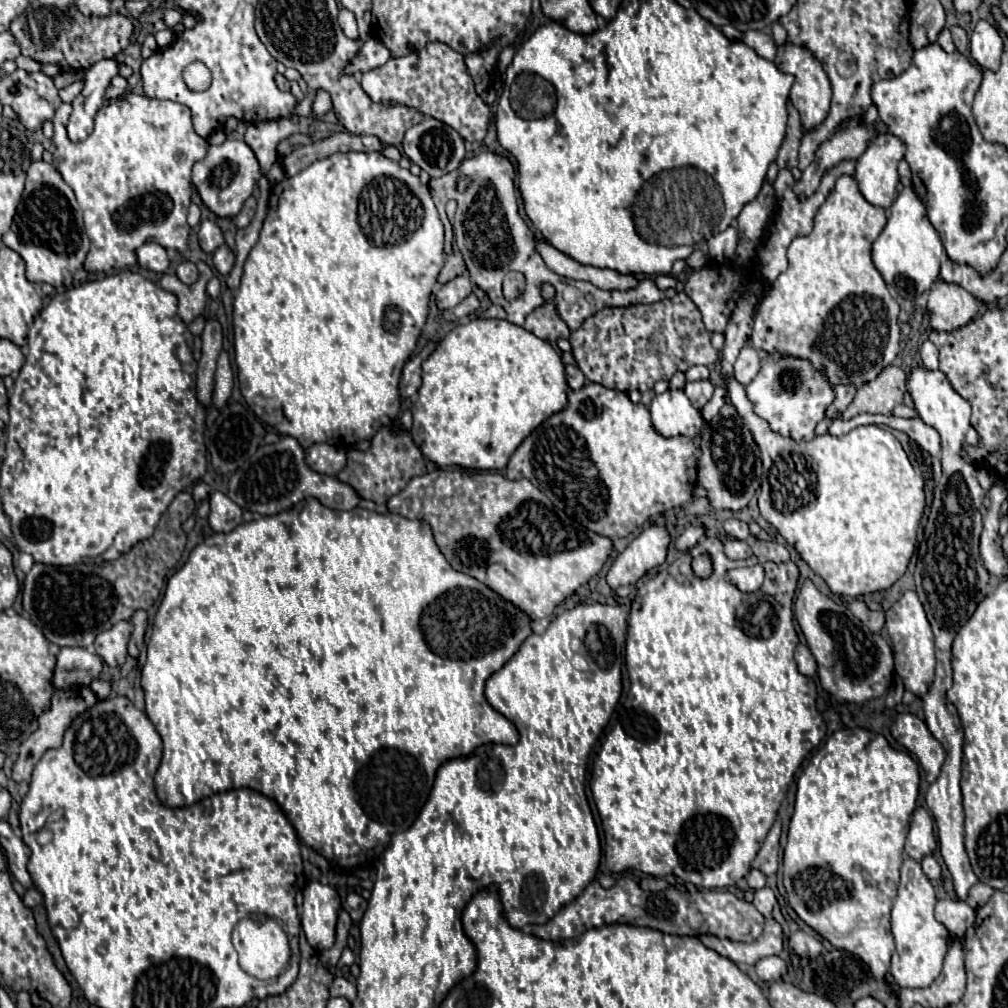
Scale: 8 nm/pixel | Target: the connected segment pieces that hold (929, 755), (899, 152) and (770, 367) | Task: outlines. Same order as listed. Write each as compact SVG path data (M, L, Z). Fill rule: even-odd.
M899 714L891 728L895 740L905 746L925 770L925 780L931 784L939 776L941 764L945 760L943 746L933 738L925 722L913 714Z
M879 134L857 158L855 180L863 198L879 208L889 208L899 182L897 164L903 158L903 144L893 134Z
M769 354L763 358L759 374L745 388L755 414L769 422L771 430L785 438L803 440L813 434L815 426L825 418L825 408L833 402L831 384L813 370L807 360Z

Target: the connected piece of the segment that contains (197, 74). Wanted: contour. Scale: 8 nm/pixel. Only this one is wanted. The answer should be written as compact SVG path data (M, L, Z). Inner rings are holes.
M193 62L185 68L185 84L191 90L203 92L211 86L211 72L207 70L207 66L203 66L203 62Z

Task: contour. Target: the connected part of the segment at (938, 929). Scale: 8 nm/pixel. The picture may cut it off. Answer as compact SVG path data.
M905 858L901 866L899 892L891 910L891 932L895 938L895 954L891 958L891 974L901 988L927 988L939 976L947 954L949 930L935 920L935 888L925 876L919 862Z

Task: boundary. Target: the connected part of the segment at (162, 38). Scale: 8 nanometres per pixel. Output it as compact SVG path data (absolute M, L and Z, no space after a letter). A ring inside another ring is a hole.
M168 28L157 32L154 36L159 48L168 47L176 39L176 35L173 34L172 30Z

